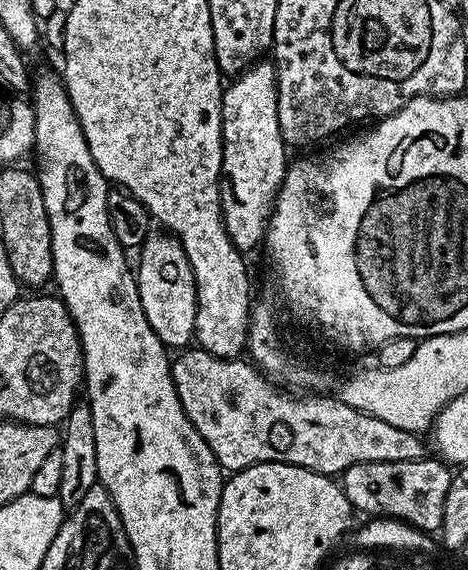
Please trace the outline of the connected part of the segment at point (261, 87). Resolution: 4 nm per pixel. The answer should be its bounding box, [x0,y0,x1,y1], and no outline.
[220,60,290,252]

